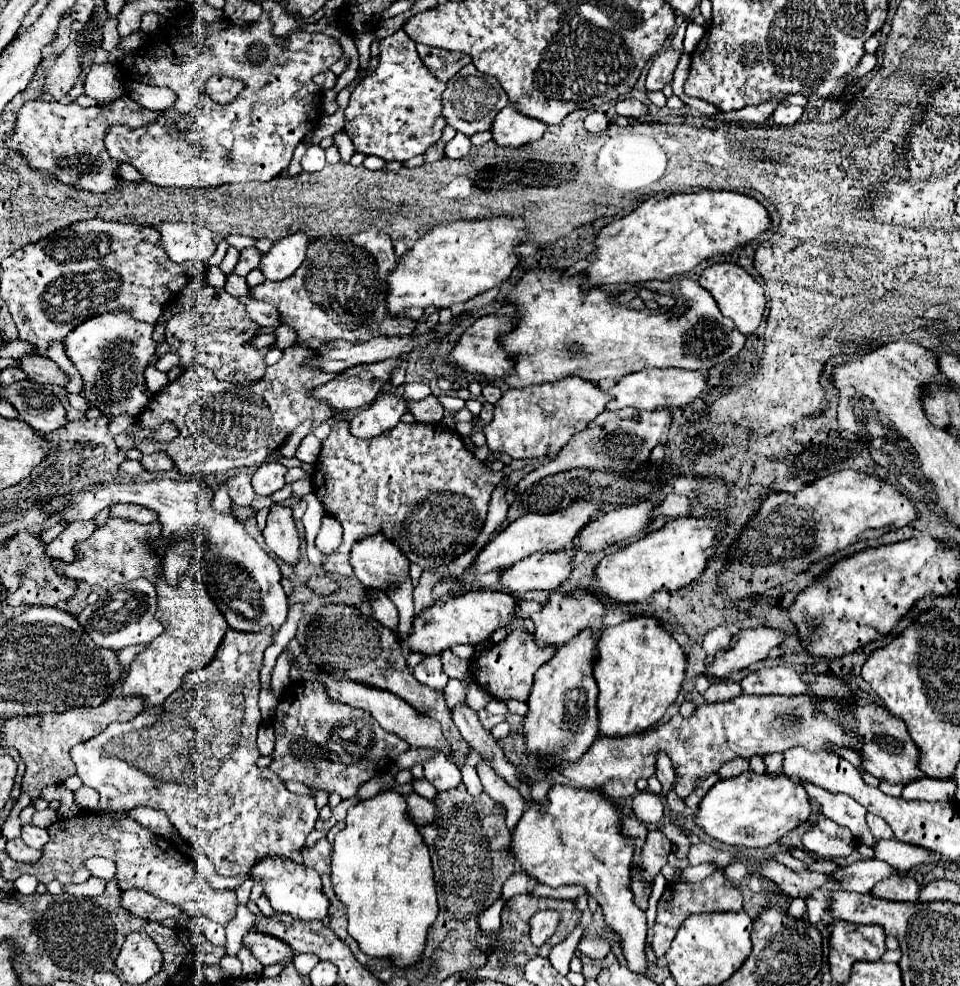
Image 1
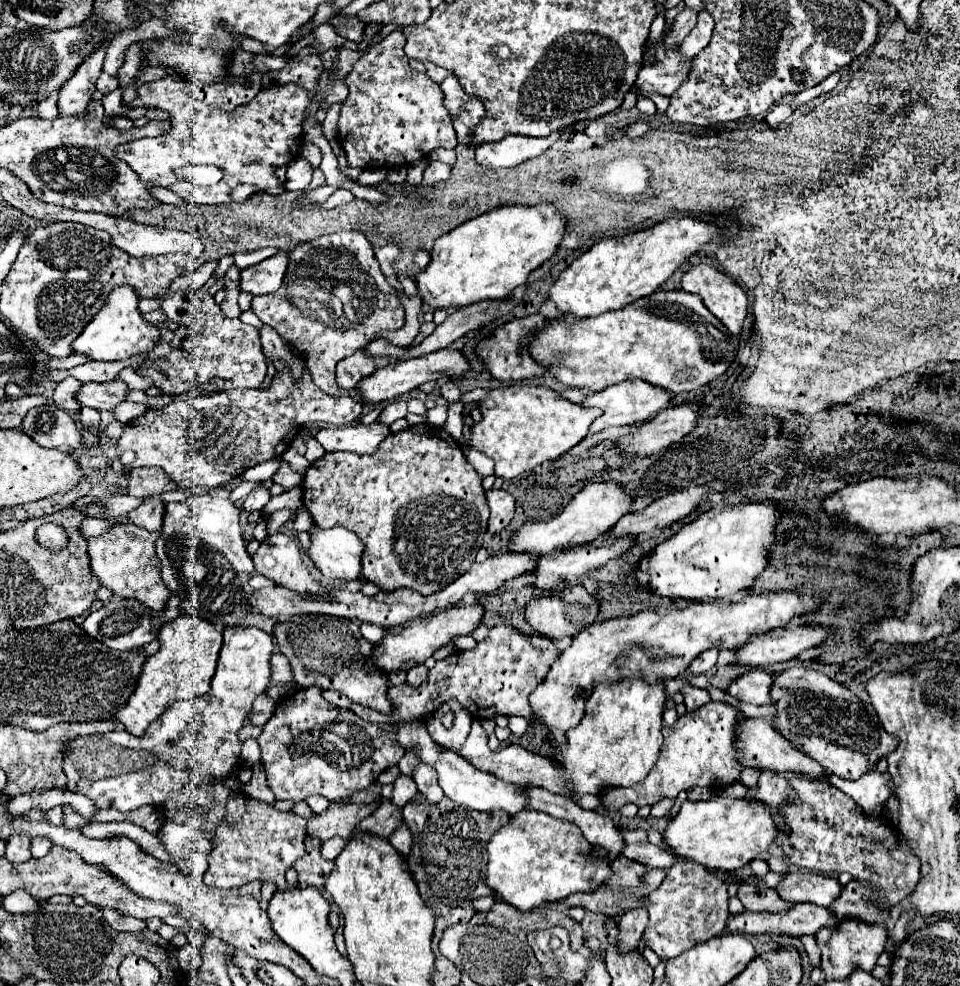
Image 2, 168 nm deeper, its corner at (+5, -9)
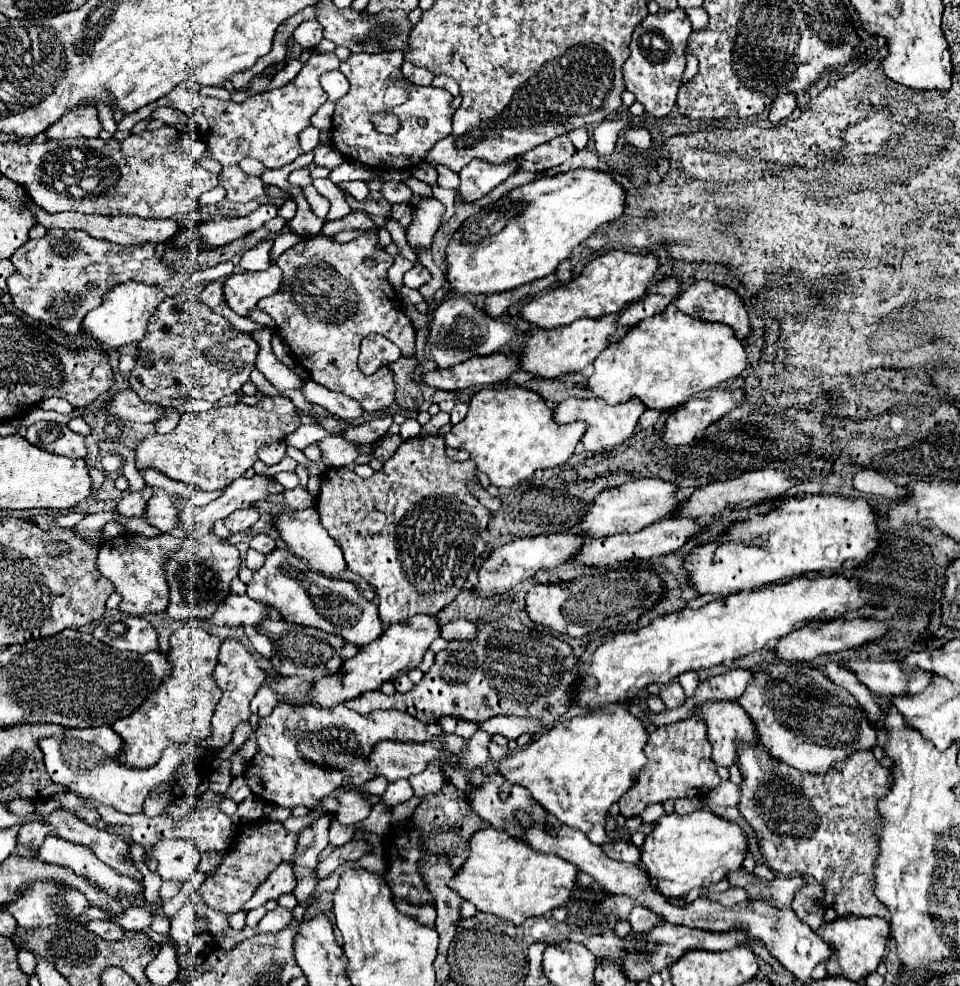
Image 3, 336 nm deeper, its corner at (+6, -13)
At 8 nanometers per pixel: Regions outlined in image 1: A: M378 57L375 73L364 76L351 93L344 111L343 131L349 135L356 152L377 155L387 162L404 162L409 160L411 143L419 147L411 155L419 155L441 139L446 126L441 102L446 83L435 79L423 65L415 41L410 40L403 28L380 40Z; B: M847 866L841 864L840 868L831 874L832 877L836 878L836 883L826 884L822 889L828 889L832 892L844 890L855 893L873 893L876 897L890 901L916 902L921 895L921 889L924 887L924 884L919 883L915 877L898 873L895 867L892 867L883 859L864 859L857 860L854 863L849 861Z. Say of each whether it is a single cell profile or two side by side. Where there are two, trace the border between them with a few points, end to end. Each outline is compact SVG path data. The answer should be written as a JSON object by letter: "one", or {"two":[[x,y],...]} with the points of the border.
{"A":"one","B":{"two":[[898,873],[881,879],[870,892]]}}

